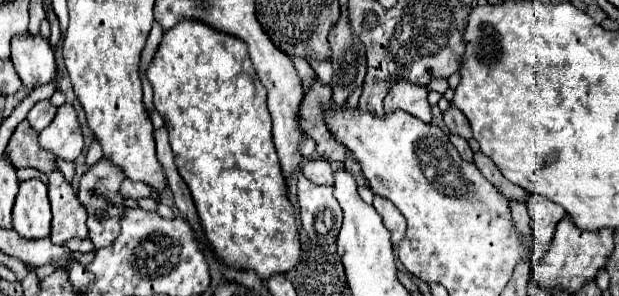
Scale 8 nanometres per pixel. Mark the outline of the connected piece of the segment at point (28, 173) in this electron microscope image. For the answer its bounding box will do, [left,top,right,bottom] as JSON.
[18,167,48,181]

